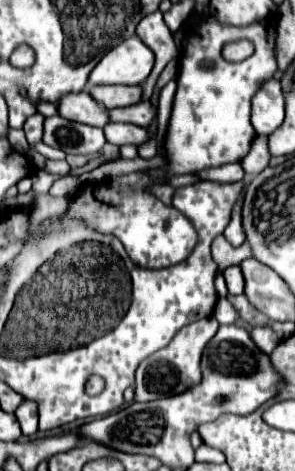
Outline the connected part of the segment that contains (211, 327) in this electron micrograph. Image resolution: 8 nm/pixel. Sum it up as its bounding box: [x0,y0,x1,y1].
[134,315,218,401]

